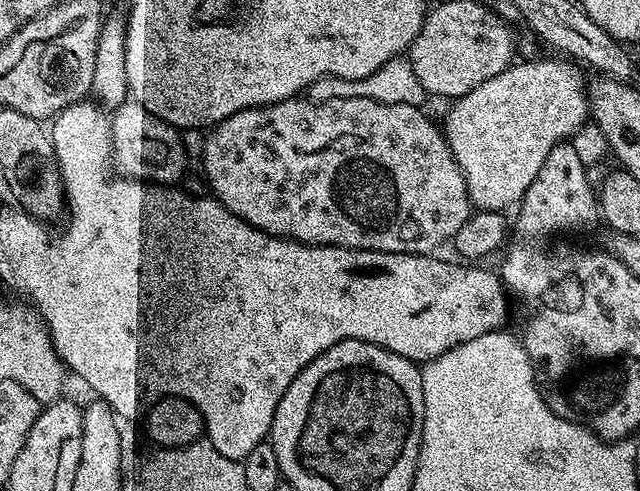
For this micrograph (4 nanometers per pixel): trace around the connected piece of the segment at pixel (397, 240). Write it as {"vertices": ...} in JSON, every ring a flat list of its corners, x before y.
{"vertices":[[302,96,241,110,219,122,207,133,210,135,202,146,202,166,210,181,209,193,220,205,228,208,228,212,240,216,240,220,273,238,290,238,306,246,347,246,350,250,379,250,385,254,430,254,437,251,434,249,441,242,449,243,453,239,471,216,472,207,466,181,446,143,446,135,439,127,438,130,434,127,433,120,424,111,412,104,380,104,367,98,311,102]]}

